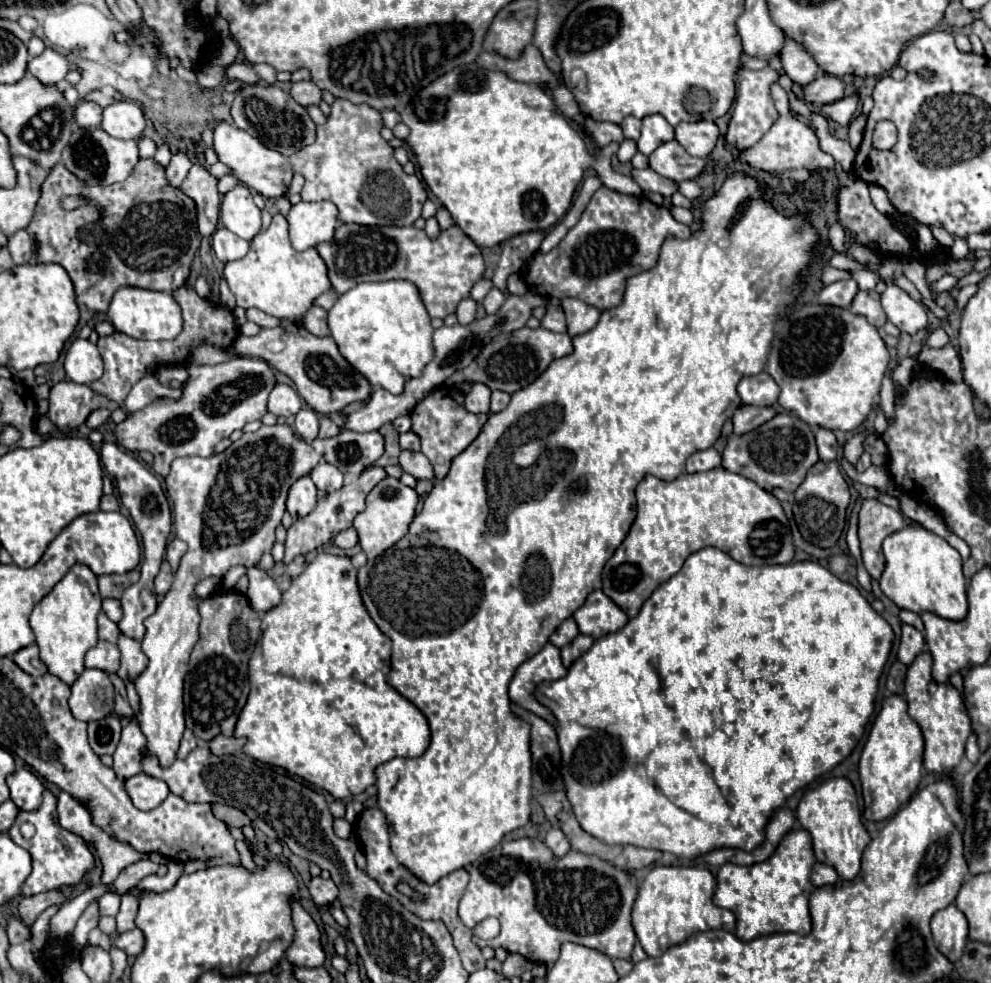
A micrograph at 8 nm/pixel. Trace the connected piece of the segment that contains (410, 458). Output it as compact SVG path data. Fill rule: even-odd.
M403 450L399 456L399 466L417 480L433 480L433 466L421 452Z

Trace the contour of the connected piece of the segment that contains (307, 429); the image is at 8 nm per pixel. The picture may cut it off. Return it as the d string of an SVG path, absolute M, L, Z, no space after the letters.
M301 408L301 412L297 412L297 416L295 416L293 428L305 442L313 442L317 438L317 430L319 430L319 418L311 408Z

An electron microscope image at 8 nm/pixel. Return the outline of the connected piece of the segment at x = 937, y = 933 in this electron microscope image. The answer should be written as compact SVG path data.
M951 904L935 912L931 920L931 930L933 930L933 940L937 944L937 950L951 962L957 962L961 958L969 934L965 914L955 904Z

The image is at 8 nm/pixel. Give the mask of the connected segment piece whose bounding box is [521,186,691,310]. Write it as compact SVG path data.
M601 186L589 200L581 220L565 234L565 238L547 254L537 252L531 262L521 270L523 282L533 294L539 294L543 298L579 298L585 300L585 304L595 306L599 310L607 310L611 306L617 306L621 302L623 290L625 290L625 280L633 274L639 274L643 270L649 270L655 266L659 248L667 236L675 238L689 238L691 228L677 222L667 208L655 206L649 202L645 196L629 196L621 194L615 190L609 190Z

